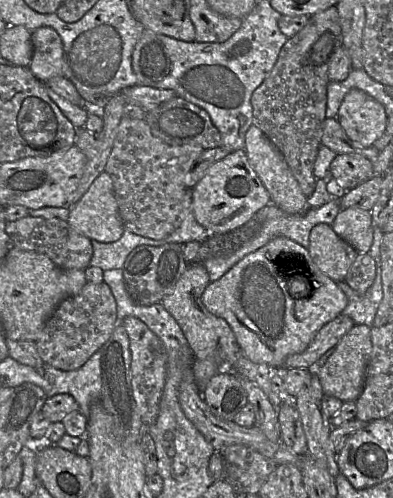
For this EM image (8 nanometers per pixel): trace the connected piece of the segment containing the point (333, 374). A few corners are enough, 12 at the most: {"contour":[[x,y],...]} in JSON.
{"contour":[[355,324],[315,371],[324,395],[356,401],[371,356]]}

